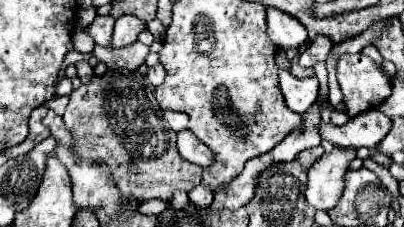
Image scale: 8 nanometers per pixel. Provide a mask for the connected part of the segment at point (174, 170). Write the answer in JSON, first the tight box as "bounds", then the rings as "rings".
{"bounds":[63,70,203,200],"rings":[[[107,70],[105,76],[101,76],[101,78],[93,76],[93,80],[91,80],[89,84],[81,84],[77,90],[73,90],[73,94],[71,94],[71,98],[69,98],[69,106],[67,106],[63,118],[65,118],[67,130],[73,132],[73,136],[75,136],[75,148],[77,148],[77,152],[79,152],[83,158],[103,160],[103,162],[111,168],[111,174],[115,176],[117,186],[119,186],[119,190],[121,190],[125,196],[135,196],[135,198],[139,198],[139,200],[151,200],[151,198],[171,200],[173,190],[191,192],[197,184],[201,184],[201,172],[203,172],[203,168],[199,168],[199,166],[195,166],[195,164],[191,164],[191,162],[187,162],[187,160],[183,160],[183,158],[179,156],[179,152],[177,152],[177,134],[175,134],[175,132],[169,128],[169,124],[163,120],[161,108],[159,108],[159,104],[157,104],[157,100],[155,100],[153,90],[155,90],[153,84],[147,84],[147,78],[143,78],[139,72],[129,72],[129,70]]]}

